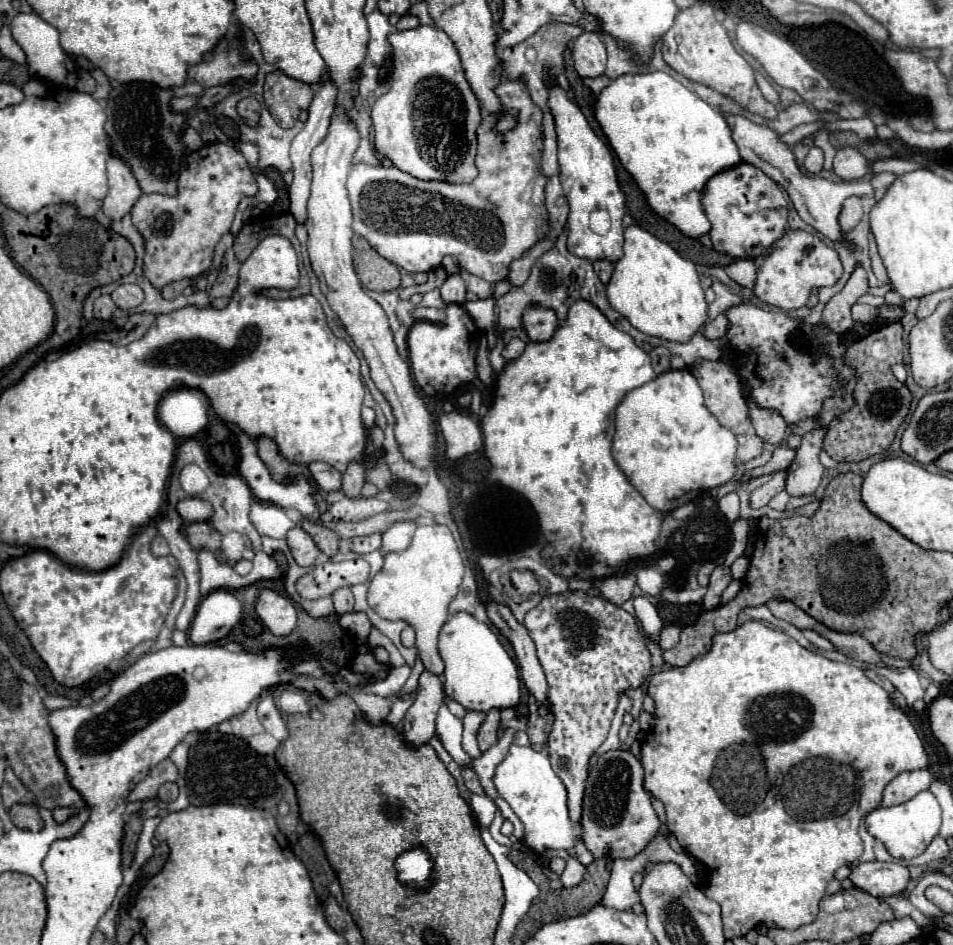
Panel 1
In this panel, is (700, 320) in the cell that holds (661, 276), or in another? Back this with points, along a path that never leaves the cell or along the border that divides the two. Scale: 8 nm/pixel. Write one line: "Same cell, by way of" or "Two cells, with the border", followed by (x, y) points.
Same cell, by way of (677, 281), (685, 296)

